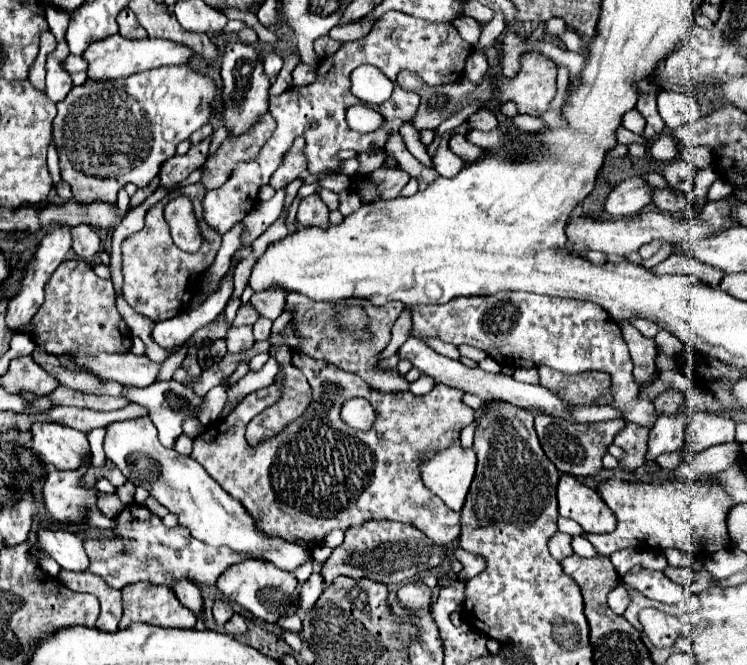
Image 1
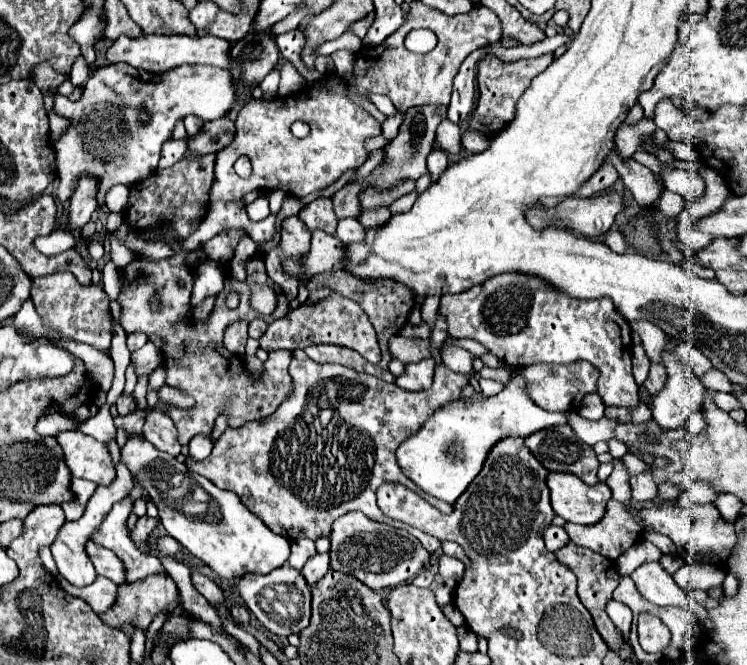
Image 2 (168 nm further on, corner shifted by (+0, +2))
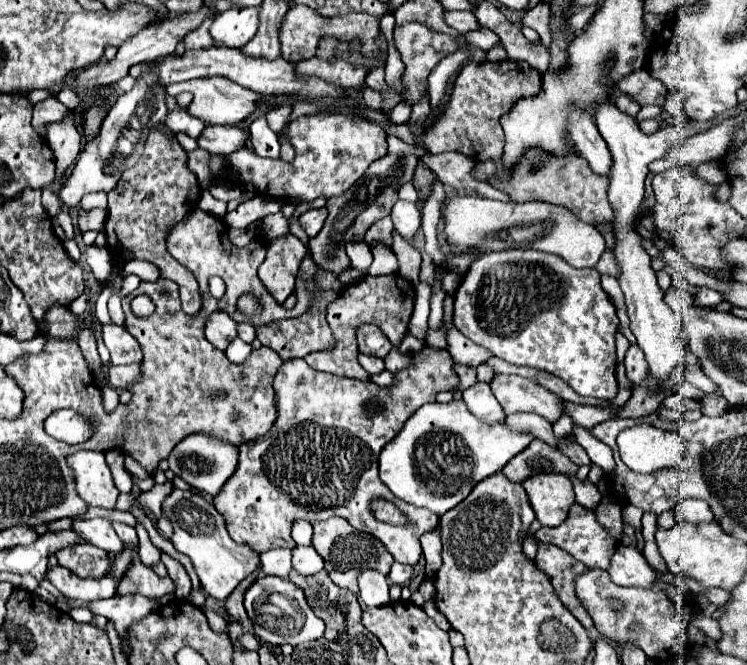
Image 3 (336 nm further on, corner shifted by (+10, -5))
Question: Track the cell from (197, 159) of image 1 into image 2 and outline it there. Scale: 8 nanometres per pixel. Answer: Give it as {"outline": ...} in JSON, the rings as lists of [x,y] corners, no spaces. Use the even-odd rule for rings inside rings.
{"outline":[[[218,118],[212,122],[206,122],[202,130],[196,136],[190,136],[188,140],[188,152],[190,154],[216,154],[222,148],[226,148],[234,138],[234,122],[228,118]]]}

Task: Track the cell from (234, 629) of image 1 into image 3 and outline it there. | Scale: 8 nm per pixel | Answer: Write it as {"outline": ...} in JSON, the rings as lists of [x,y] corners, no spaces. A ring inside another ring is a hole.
{"outline":[[[258,569],[250,577],[246,577],[246,581],[242,581],[242,585],[238,585],[238,589],[234,589],[234,593],[226,599],[226,611],[228,611],[230,619],[234,619],[234,621],[238,621],[242,625],[248,623],[248,615],[244,611],[244,593],[256,581],[256,577],[258,577]]]}

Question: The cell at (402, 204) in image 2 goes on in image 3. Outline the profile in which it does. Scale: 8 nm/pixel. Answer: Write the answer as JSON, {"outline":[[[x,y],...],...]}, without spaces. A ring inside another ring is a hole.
{"outline":[[[394,233],[394,253],[398,257],[398,265],[400,265],[400,275],[404,279],[408,279],[410,283],[418,283],[418,273],[420,273],[420,253],[406,245],[406,241],[402,237],[398,237]]]}

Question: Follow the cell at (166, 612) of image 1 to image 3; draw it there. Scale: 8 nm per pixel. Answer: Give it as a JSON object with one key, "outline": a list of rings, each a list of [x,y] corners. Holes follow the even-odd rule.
{"outline":[[[134,557],[128,571],[120,579],[116,593],[118,595],[140,593],[140,595],[156,599],[166,593],[174,593],[174,583],[170,581],[170,577],[158,577],[150,567],[146,567],[140,561],[140,557]]]}

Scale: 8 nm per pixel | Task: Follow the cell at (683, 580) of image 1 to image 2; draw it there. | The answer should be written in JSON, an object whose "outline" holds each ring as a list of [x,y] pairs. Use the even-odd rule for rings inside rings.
{"outline":[[[684,564],[676,574],[674,580],[684,590],[710,590],[712,586],[718,586],[724,582],[724,568],[712,566],[712,564]]]}

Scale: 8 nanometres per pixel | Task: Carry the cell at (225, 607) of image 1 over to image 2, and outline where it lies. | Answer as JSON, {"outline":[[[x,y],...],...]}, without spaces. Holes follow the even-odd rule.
{"outline":[[[192,572],[192,582],[196,586],[196,590],[212,604],[212,606],[220,606],[220,602],[224,602],[224,592],[216,586],[214,580],[210,580],[208,576],[204,574],[198,574],[198,572]]]}

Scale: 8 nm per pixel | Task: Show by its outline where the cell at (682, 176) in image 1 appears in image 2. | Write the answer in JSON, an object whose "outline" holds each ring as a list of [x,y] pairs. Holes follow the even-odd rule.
{"outline":[[[662,168],[662,182],[670,192],[682,194],[686,204],[692,204],[698,200],[704,192],[704,180],[696,172],[680,170],[680,168]]]}

